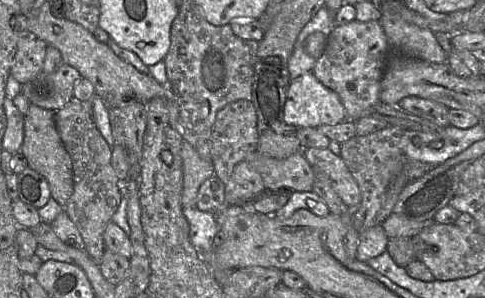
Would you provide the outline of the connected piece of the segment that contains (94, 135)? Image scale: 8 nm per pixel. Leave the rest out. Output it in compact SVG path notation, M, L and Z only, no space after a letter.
M71 100L55 111L54 118L72 162L73 193L64 208L82 236L85 252L99 262L105 252L104 231L120 205L123 182L119 181L111 164L112 148L103 138L83 102Z

